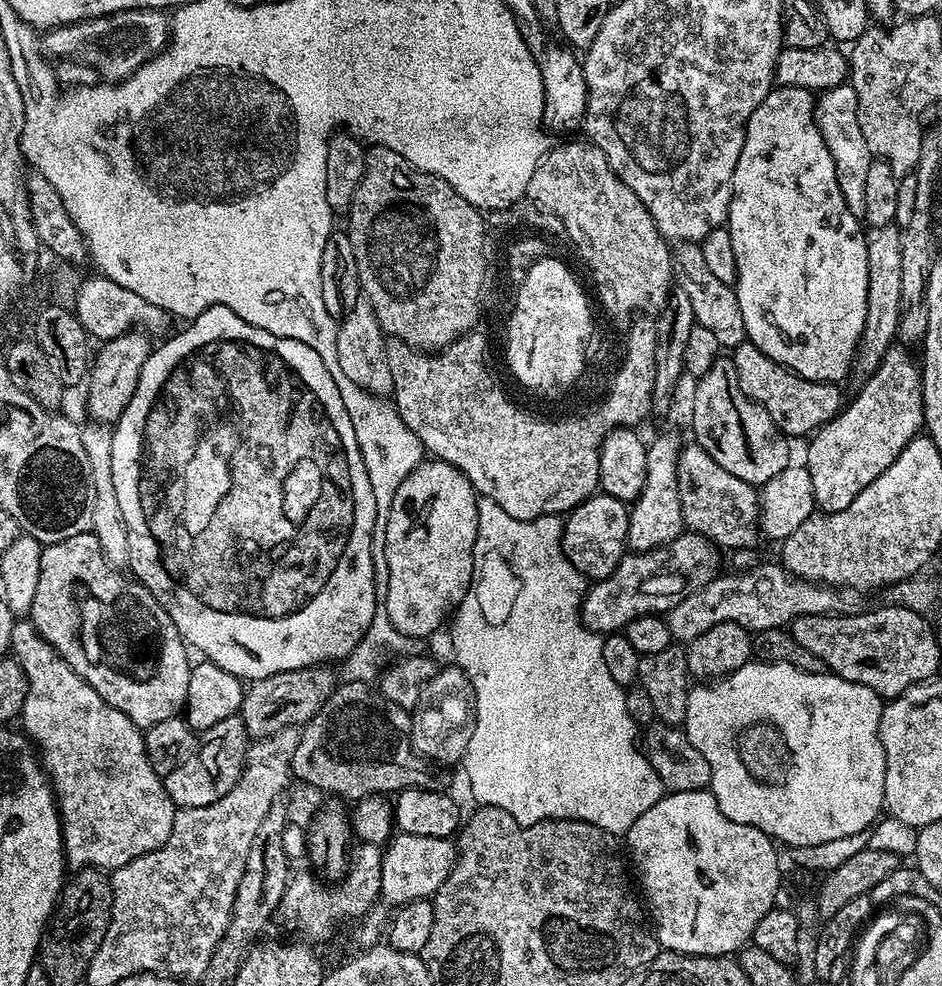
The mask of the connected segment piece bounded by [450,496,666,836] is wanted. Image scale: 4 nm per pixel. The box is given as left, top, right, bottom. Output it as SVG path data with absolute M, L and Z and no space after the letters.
M480 496L476 505L478 534L474 550L474 570L470 586L466 590L466 598L462 598L450 620L452 652L456 655L455 667L461 668L468 675L476 695L476 725L462 761L462 769L468 775L468 788L477 800L477 805L498 806L498 810L506 810L506 814L510 814L510 818L514 818L519 824L537 824L543 820L581 820L598 826L603 832L615 836L625 835L646 810L657 804L666 789L639 746L640 728L626 710L625 689L607 671L602 657L604 636L599 632L592 632L580 620L580 606L587 592L588 582L580 572L574 570L560 544L564 533L561 517L542 516L539 520L510 518L510 514L506 514L506 510L498 506L498 502L485 496Z

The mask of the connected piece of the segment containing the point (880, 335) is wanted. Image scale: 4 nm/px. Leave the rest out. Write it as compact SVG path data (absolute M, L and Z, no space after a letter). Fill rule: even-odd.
M894 223L871 229L867 237L868 289L866 290L866 326L860 335L860 346L854 361L854 376L863 382L873 376L882 358L897 339L900 307L902 306L902 236Z

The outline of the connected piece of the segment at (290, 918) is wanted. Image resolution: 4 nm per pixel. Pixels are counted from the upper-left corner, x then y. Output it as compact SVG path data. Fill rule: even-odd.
M361 843L356 847L349 857L348 870L338 883L320 886L316 880L318 878L311 871L297 875L295 873L288 881L277 915L283 917L288 925L297 927L311 943L326 941L339 922L346 918L358 920L365 917L371 911L370 905L379 897L380 879L376 876L376 851L381 849L381 845Z

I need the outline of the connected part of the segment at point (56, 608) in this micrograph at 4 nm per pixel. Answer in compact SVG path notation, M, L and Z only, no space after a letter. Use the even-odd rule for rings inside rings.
M90 530L74 534L74 538L49 544L40 554L38 590L34 590L30 619L38 634L46 638L46 642L50 642L56 653L106 703L122 710L126 718L130 718L137 728L143 730L154 726L154 722L162 722L162 718L177 715L183 709L186 690L190 686L192 664L190 659L188 660L189 645L185 644L184 637L174 626L174 622L169 620L166 610L160 606L154 594L150 594L150 590L146 590L139 580L124 575L123 571L108 565L102 554L102 546L98 546L98 538L94 538ZM115 620L129 620L140 628L148 628L148 645L145 646L144 652L140 648L127 648L120 632L114 633L113 636L103 632L103 628L110 627ZM107 648L112 648L113 660L103 660Z

